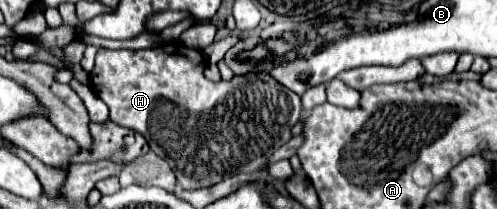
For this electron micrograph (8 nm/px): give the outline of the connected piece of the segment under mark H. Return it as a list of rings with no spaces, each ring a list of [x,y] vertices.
[[[179,42],[163,44],[153,50],[107,50],[100,48],[95,66],[89,74],[89,84],[93,92],[107,104],[109,120],[133,128],[145,136],[149,148],[165,158],[177,176],[177,184],[183,190],[197,190],[211,186],[217,176],[235,176],[241,172],[259,170],[273,150],[283,146],[291,138],[291,128],[299,122],[301,98],[281,86],[269,74],[243,74],[233,76],[233,80],[211,82],[203,72],[206,66],[200,50],[187,48]]]

